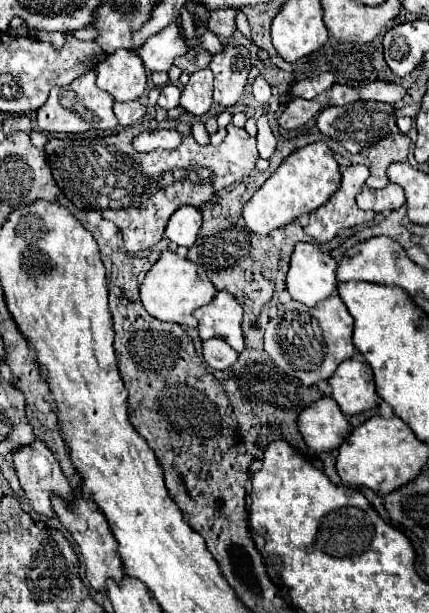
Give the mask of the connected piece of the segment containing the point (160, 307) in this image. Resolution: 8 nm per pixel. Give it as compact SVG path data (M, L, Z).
M161 251L161 257L147 271L147 275L141 283L141 301L143 301L143 307L147 309L147 313L161 321L179 323L185 327L197 327L197 319L195 319L193 311L197 307L211 303L215 295L217 295L217 291L215 291L211 279L207 277L207 273L197 263L183 259L173 251Z

